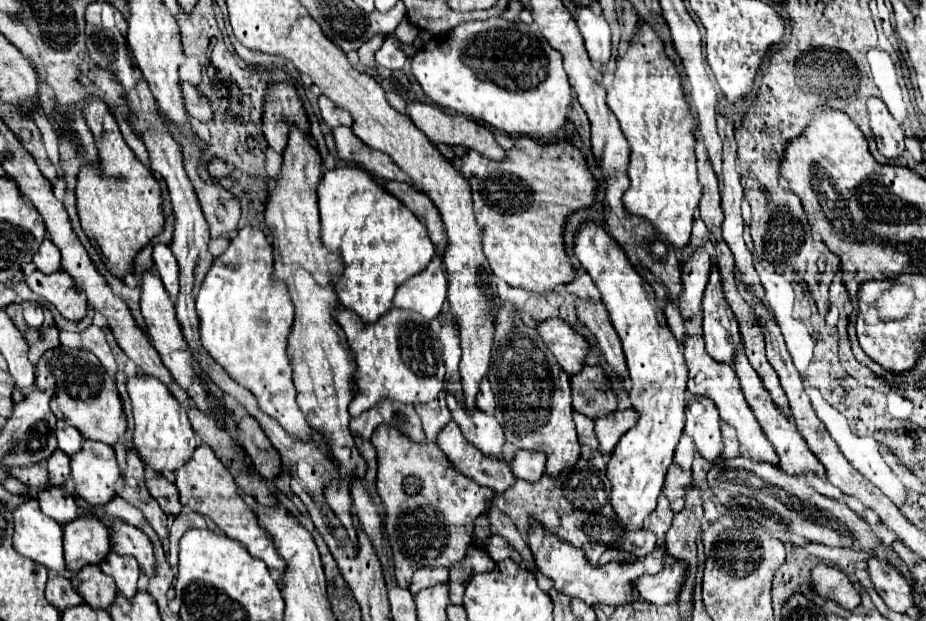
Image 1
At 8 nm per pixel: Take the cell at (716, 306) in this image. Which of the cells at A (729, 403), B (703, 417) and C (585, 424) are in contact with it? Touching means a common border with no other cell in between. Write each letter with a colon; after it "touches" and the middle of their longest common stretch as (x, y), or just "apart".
A: touches (711, 356)
B: apart
C: apart

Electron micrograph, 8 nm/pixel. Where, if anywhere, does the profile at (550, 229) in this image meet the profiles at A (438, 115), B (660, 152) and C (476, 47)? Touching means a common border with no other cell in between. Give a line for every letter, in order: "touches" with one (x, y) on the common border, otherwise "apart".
A: touches (487, 156)
B: apart
C: touches (536, 138)

